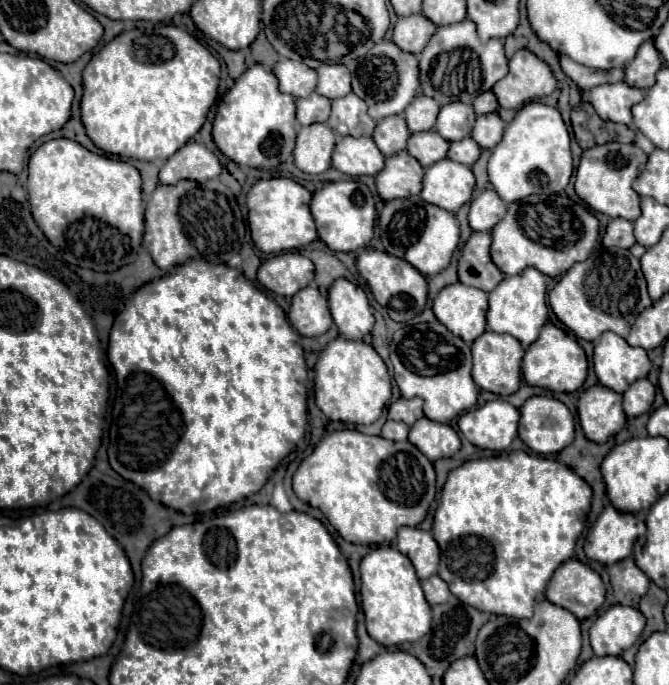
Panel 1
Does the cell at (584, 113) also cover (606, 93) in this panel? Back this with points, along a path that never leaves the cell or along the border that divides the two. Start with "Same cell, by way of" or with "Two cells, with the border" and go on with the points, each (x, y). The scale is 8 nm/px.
Two cells, with the border (584, 99), (593, 105), (595, 112), (603, 120), (626, 124), (635, 129)

